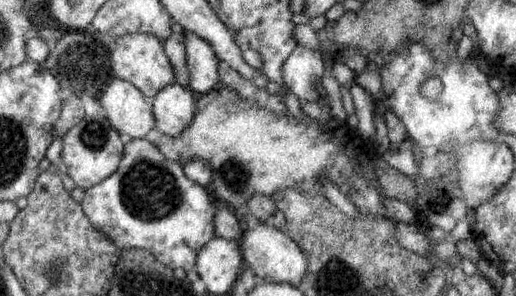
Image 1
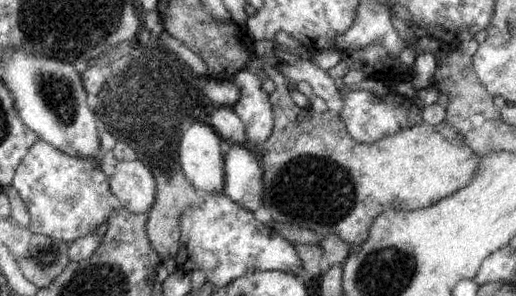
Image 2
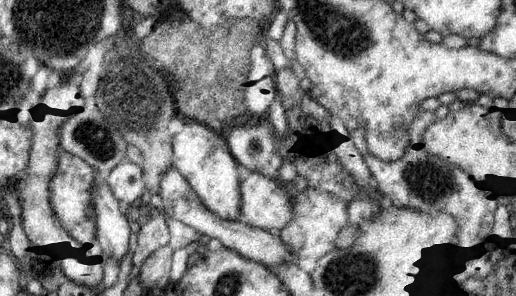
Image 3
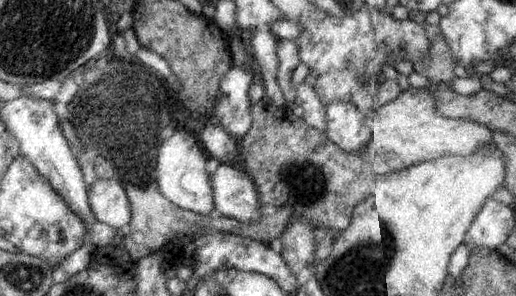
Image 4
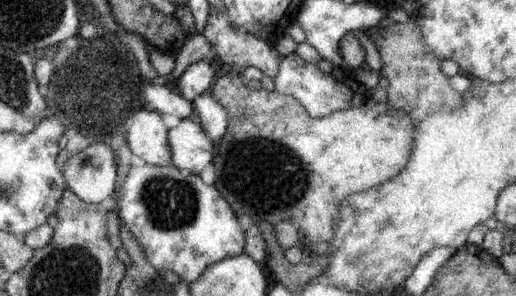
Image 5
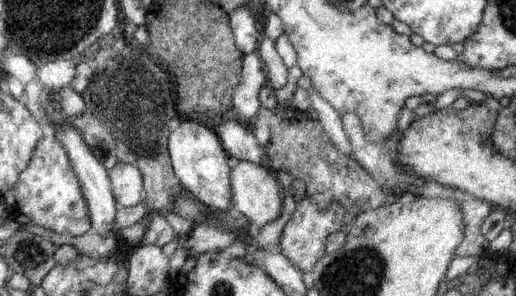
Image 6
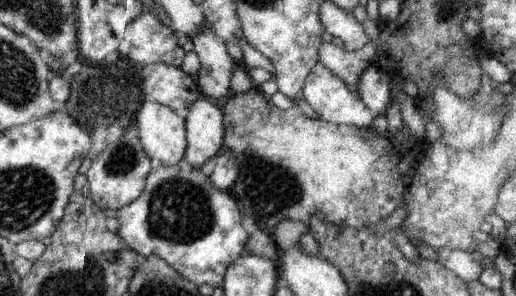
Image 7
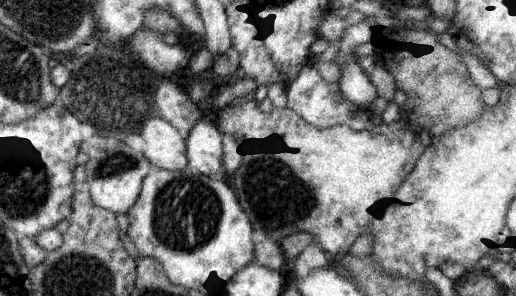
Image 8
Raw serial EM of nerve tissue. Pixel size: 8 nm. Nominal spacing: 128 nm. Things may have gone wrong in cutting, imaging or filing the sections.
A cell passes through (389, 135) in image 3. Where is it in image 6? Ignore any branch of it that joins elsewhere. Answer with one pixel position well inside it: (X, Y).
(358, 64)

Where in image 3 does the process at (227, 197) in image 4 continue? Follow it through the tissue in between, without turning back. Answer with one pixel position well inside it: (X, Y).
(267, 207)

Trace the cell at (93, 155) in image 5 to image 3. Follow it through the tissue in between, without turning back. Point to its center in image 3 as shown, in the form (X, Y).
(126, 180)

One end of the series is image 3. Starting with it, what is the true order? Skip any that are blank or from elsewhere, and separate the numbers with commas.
3, 6, 4, 2, 5, 8, 7, 1

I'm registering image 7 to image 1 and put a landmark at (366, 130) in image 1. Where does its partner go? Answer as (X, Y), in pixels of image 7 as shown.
(387, 141)

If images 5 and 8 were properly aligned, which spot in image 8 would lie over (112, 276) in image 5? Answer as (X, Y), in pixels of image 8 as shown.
(127, 287)

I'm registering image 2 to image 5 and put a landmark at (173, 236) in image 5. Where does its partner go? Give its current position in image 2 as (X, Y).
(213, 252)

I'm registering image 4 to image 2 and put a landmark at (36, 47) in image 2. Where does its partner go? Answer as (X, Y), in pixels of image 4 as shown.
(8, 69)

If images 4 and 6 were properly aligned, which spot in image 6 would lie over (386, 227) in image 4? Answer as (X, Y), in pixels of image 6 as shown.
(387, 250)

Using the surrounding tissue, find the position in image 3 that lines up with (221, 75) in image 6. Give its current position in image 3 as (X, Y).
(222, 75)

